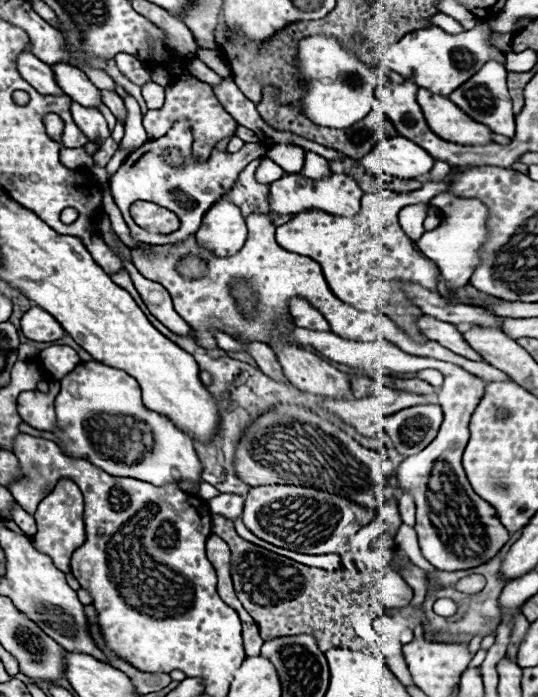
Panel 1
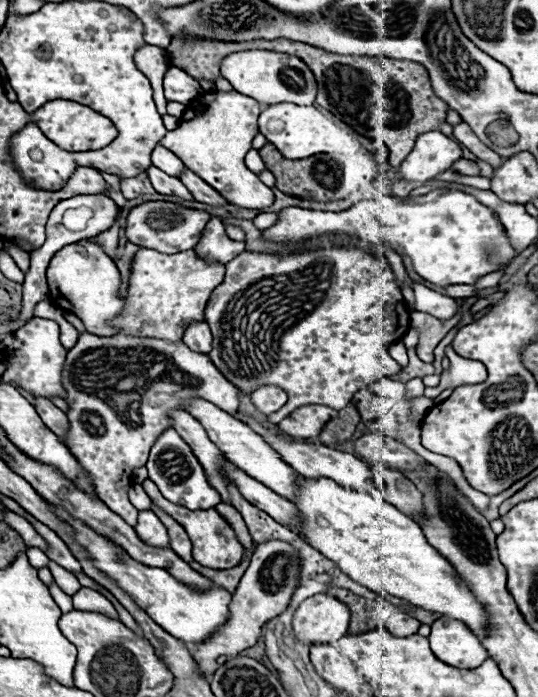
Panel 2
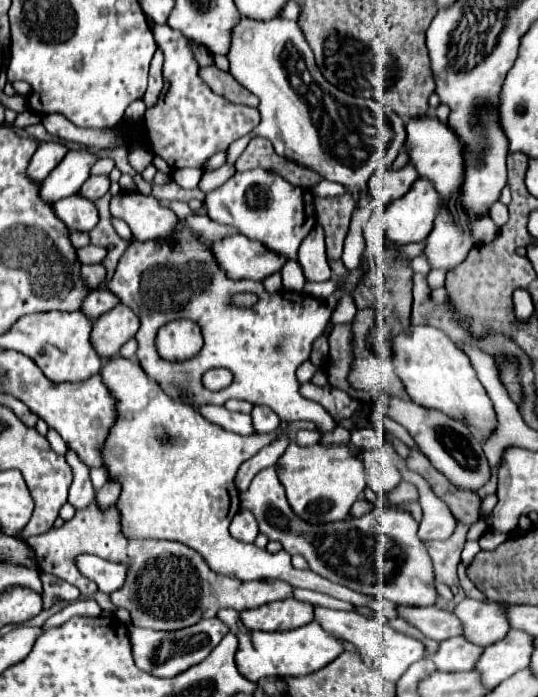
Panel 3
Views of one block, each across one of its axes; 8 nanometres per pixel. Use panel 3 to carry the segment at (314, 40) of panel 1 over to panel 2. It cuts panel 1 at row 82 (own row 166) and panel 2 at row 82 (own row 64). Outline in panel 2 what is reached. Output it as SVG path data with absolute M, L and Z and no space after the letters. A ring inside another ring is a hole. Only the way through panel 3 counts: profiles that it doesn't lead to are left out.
M268 50L234 52L222 60L220 72L234 86L236 92L258 100L262 106L282 104L282 102L310 106L314 104L318 92L312 70L300 58L282 52L268 52Z

